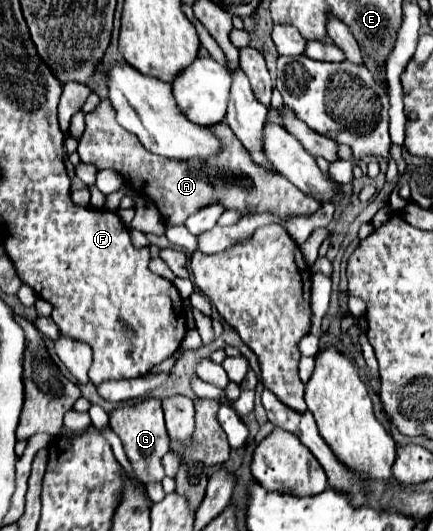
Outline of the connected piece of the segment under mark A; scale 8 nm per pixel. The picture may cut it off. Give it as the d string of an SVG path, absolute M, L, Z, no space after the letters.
M102 99L100 105L86 115L86 131L78 143L78 155L82 163L92 163L96 169L114 169L126 183L136 191L142 191L162 213L168 225L184 225L184 221L214 203L220 203L224 209L234 209L240 215L254 213L272 213L282 219L290 217L308 217L320 209L320 201L302 193L296 185L284 179L278 173L272 173L252 161L250 151L240 143L226 121L206 127L222 145L222 149L206 159L190 161L172 161L148 151L136 135L128 133L116 121L116 109L110 99Z

